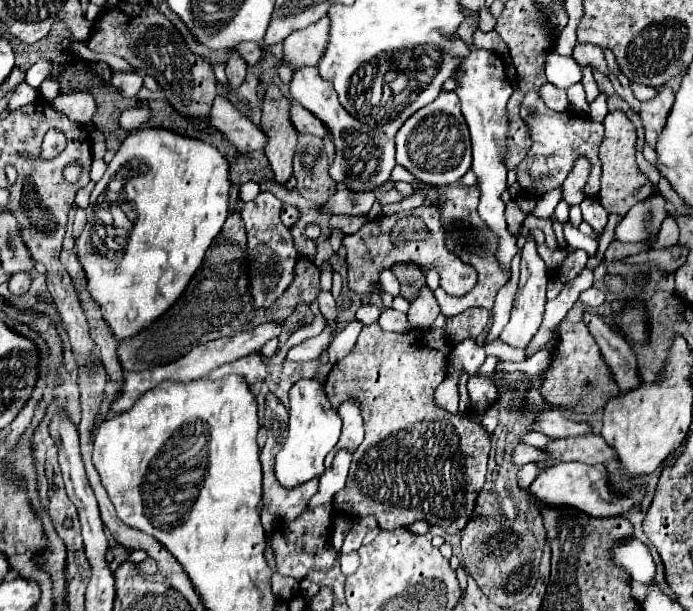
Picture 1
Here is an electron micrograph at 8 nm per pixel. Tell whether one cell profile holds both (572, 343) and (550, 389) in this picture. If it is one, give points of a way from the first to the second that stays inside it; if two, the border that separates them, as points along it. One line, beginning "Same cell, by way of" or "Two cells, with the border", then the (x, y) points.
Same cell, by way of (560, 367)

